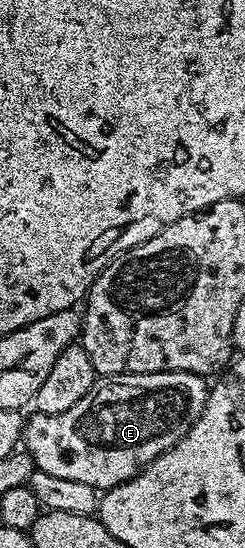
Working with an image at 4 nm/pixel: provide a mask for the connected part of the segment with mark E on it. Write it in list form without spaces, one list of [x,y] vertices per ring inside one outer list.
[[[123,372],[120,376],[107,376],[98,379],[91,390],[87,390],[75,406],[63,410],[63,414],[34,411],[33,417],[30,420],[28,417],[23,424],[23,448],[38,472],[108,490],[135,478],[152,460],[159,458],[159,454],[174,448],[201,417],[209,389],[206,377],[190,372]]]

